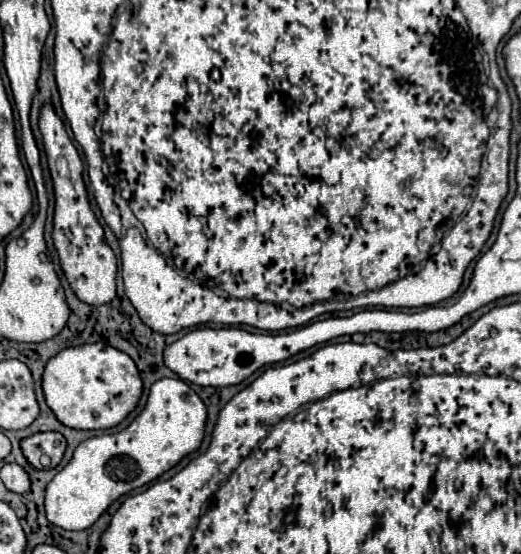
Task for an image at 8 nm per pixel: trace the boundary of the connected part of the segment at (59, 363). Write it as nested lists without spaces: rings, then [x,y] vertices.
[[[103,342],[61,350],[47,362],[41,386],[55,418],[75,430],[107,430],[117,426],[137,406],[143,392],[133,360]]]

